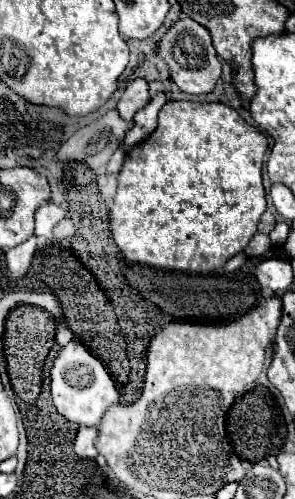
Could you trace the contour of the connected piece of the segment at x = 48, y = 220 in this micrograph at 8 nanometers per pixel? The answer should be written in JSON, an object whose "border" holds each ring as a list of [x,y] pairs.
{"border":[[[45,202],[35,212],[35,236],[43,236],[47,240],[53,238],[53,228],[65,218],[65,210],[53,202]]]}

